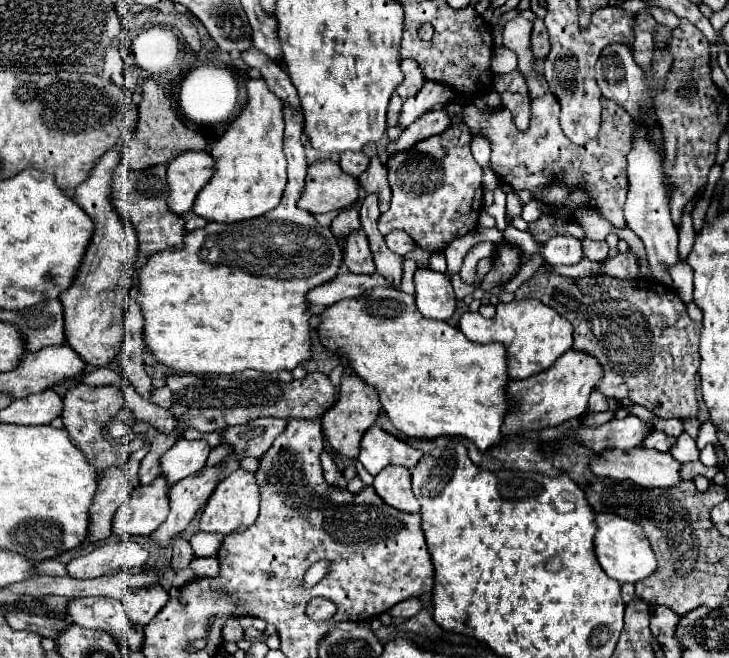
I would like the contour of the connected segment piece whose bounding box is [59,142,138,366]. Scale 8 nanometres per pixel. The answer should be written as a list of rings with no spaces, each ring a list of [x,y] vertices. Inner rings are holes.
[[[121,142],[107,150],[89,178],[75,190],[77,204],[89,214],[95,224],[93,242],[87,248],[85,260],[71,288],[59,298],[67,320],[67,344],[83,356],[85,364],[105,366],[119,352],[119,340],[123,336],[123,316],[129,286],[133,285],[134,266],[137,261],[137,234],[111,204],[113,174],[121,164]]]

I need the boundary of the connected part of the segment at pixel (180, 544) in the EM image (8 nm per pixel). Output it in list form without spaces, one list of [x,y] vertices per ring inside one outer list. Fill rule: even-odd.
[[[177,536],[173,540],[173,560],[171,560],[171,568],[175,572],[181,570],[181,568],[187,568],[189,562],[191,562],[191,558],[193,558],[193,552],[189,548],[189,542],[183,540],[181,536]]]

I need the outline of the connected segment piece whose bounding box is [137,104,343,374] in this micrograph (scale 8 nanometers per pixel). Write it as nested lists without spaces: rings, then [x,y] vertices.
[[[285,104],[283,108],[285,112],[285,156],[287,156],[287,174],[289,174],[289,182],[287,188],[283,192],[281,204],[277,208],[273,208],[271,212],[251,218],[251,220],[243,220],[243,222],[233,222],[233,224],[225,224],[225,222],[209,222],[205,228],[201,230],[193,230],[187,232],[185,240],[183,240],[183,250],[167,250],[167,252],[157,252],[155,256],[151,256],[147,260],[147,264],[137,272],[137,286],[139,286],[139,304],[143,310],[143,318],[145,318],[145,344],[147,348],[153,352],[153,358],[169,368],[173,368],[175,372],[187,372],[187,374],[235,374],[235,372],[243,372],[245,368],[253,368],[259,372],[281,372],[281,370],[295,370],[297,366],[301,366],[303,362],[311,360],[311,312],[309,312],[309,302],[307,302],[307,292],[317,288],[319,284],[325,284],[329,280],[333,280],[339,274],[339,268],[343,264],[343,250],[339,244],[339,238],[331,232],[331,228],[321,226],[317,222],[317,218],[307,212],[301,210],[297,206],[299,196],[303,194],[305,188],[305,174],[307,174],[307,160],[305,160],[305,150],[303,150],[303,114],[291,106]]]

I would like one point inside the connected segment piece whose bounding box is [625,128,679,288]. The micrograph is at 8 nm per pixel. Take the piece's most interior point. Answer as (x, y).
(647, 211)

